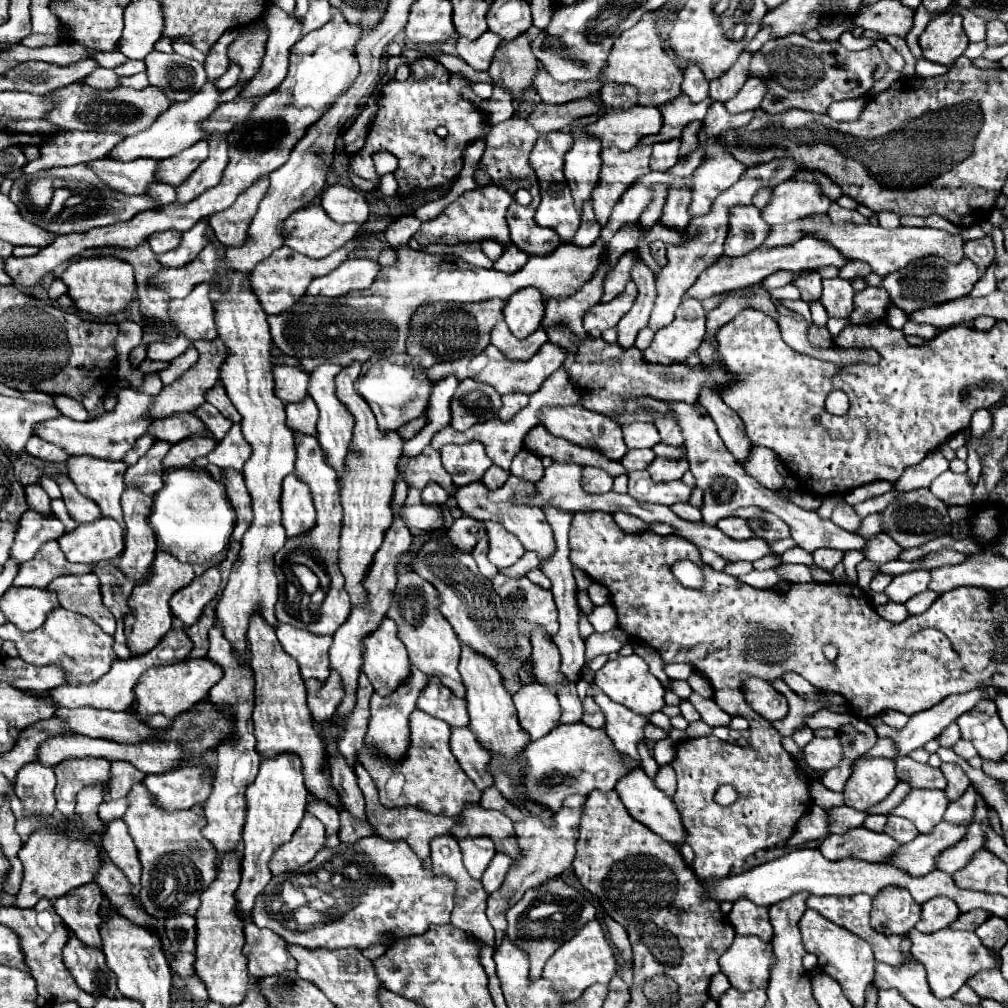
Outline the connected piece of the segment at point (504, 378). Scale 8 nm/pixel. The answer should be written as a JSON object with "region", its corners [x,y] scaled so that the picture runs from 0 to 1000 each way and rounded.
{"region":[[[547,339],[539,341],[533,351],[527,357],[521,359],[511,359],[501,355],[491,343],[483,343],[477,351],[469,353],[469,355],[457,355],[457,357],[449,357],[449,359],[438,359],[432,361],[428,365],[424,365],[424,371],[428,371],[428,379],[436,379],[436,375],[443,375],[443,371],[451,371],[451,375],[461,377],[461,375],[469,375],[473,379],[483,379],[485,383],[489,383],[495,391],[505,391],[505,389],[519,389],[519,391],[529,391],[531,387],[537,385],[537,381],[541,379],[541,375],[551,369],[555,363],[559,363],[563,349]]]}

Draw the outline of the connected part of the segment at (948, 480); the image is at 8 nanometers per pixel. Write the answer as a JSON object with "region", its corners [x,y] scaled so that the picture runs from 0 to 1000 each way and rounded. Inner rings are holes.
{"region":[[[939,466],[932,474],[928,474],[928,478],[924,478],[922,486],[924,490],[928,490],[928,494],[932,494],[934,498],[939,498],[939,502],[947,502],[947,500],[961,502],[963,500],[965,484],[961,482],[959,470],[947,470]]]}

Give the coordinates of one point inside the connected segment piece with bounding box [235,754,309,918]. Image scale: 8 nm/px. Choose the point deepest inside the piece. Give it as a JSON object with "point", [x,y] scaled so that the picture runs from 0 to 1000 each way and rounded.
{"point":[274,795]}

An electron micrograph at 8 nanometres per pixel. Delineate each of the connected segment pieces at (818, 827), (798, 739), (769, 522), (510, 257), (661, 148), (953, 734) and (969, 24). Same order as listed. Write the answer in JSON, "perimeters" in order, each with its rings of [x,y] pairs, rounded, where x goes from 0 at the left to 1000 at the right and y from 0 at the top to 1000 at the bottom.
{"perimeters":[[[[805,800],[805,804],[801,804],[801,808],[797,808],[799,812],[793,813],[789,827],[783,831],[783,839],[789,837],[799,837],[805,833],[813,833],[820,829],[820,808],[816,802],[813,800]]],[[[797,720],[797,722],[789,724],[789,728],[787,728],[785,732],[787,732],[787,736],[789,736],[789,738],[791,738],[791,740],[793,740],[795,744],[797,744],[797,742],[799,742],[799,738],[801,738],[801,736],[803,736],[803,734],[807,732],[807,724],[805,724],[805,722],[799,722],[799,720]]],[[[753,508],[749,514],[743,514],[741,520],[745,522],[747,532],[757,534],[761,538],[769,538],[784,532],[783,522],[765,508]]],[[[503,244],[499,248],[499,254],[491,260],[491,268],[495,270],[503,270],[503,272],[509,272],[513,268],[517,268],[521,264],[521,260],[525,258],[523,252],[519,252],[519,248],[515,248],[513,244]]],[[[666,139],[666,141],[656,141],[656,143],[648,143],[648,153],[646,153],[646,169],[654,169],[660,171],[666,165],[672,163],[672,153],[674,153],[674,139]]],[[[945,716],[943,720],[939,720],[939,724],[936,724],[936,728],[932,728],[932,738],[938,742],[943,742],[951,732],[953,732],[951,720]]],[[[947,4],[945,10],[949,10],[953,16],[955,16],[955,28],[957,28],[957,34],[963,42],[975,42],[977,40],[977,20],[973,20],[971,16],[963,14],[961,10],[957,10],[955,6]]]]}

